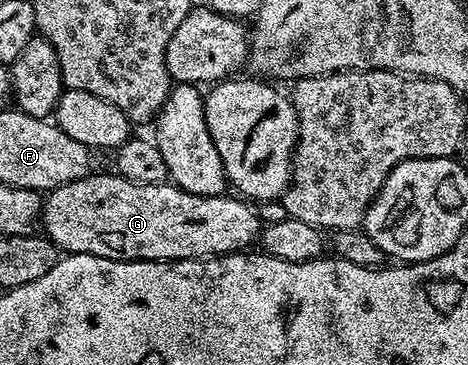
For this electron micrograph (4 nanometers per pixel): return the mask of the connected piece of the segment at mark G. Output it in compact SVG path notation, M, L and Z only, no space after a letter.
M90 172L89 176L83 179L75 179L66 185L60 185L57 189L48 190L43 201L40 224L45 225L44 236L48 237L62 254L86 253L87 255L99 255L103 259L115 259L116 261L196 261L207 257L224 257L227 253L240 253L248 250L249 245L258 240L263 228L261 214L248 200L240 196L222 195L220 197L200 197L194 193L183 191L179 186L172 183L162 183L160 185L140 185L134 181L129 181L126 177L118 175L116 172L97 173Z

